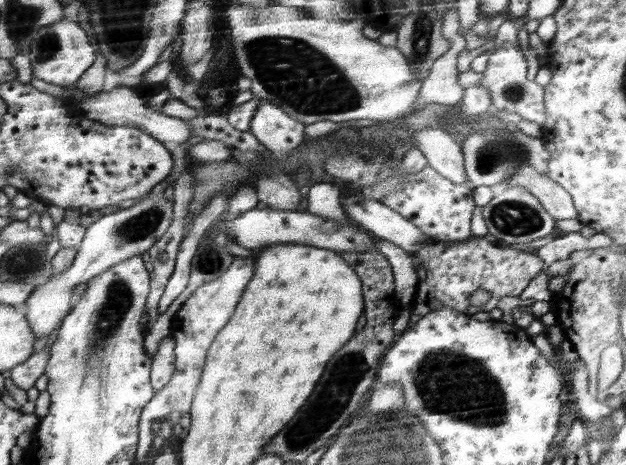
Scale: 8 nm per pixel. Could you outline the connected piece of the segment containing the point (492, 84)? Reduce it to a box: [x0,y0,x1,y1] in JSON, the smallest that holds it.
[477,16,546,125]

